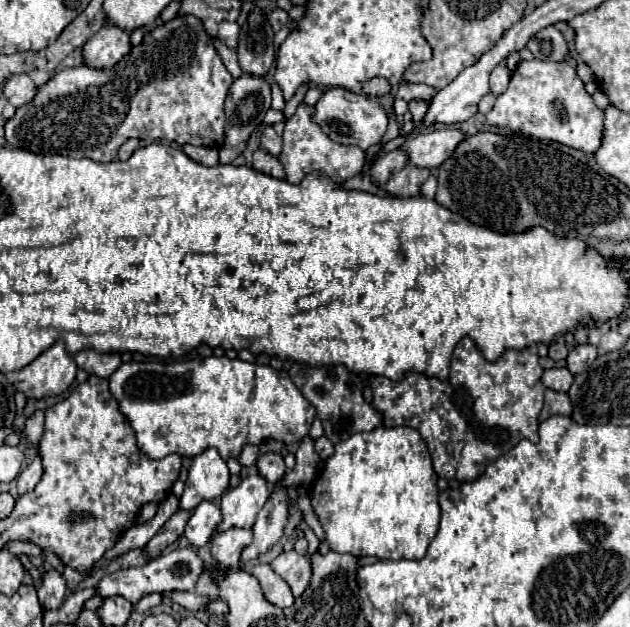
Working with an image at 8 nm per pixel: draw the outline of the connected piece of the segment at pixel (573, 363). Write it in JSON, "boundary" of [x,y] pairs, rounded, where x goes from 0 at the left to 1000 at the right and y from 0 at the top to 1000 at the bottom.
{"boundary":[[[938,549],[910,555],[903,561],[903,568],[900,568],[900,590],[906,596],[913,596],[913,600],[922,596],[922,593],[929,593],[941,581],[941,574],[948,571],[948,561],[951,561],[948,552],[938,552]]]}

